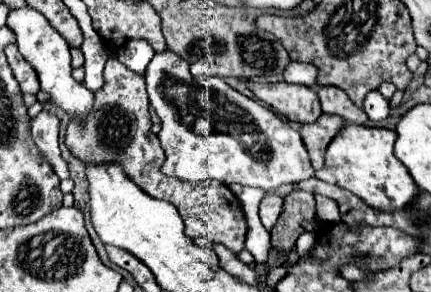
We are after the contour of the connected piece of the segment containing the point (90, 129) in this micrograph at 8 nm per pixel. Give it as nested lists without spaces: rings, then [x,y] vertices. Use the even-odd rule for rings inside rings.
[[[108,60],[104,68],[106,84],[96,92],[96,102],[86,118],[86,128],[82,130],[76,122],[68,124],[66,144],[74,156],[80,160],[120,160],[124,172],[152,198],[162,198],[172,202],[186,226],[190,238],[204,236],[210,242],[224,244],[228,250],[238,254],[244,248],[246,220],[238,198],[228,186],[216,180],[208,182],[184,182],[180,178],[168,178],[160,166],[164,164],[164,150],[152,134],[148,116],[148,94],[142,74],[132,72],[118,60]]]

